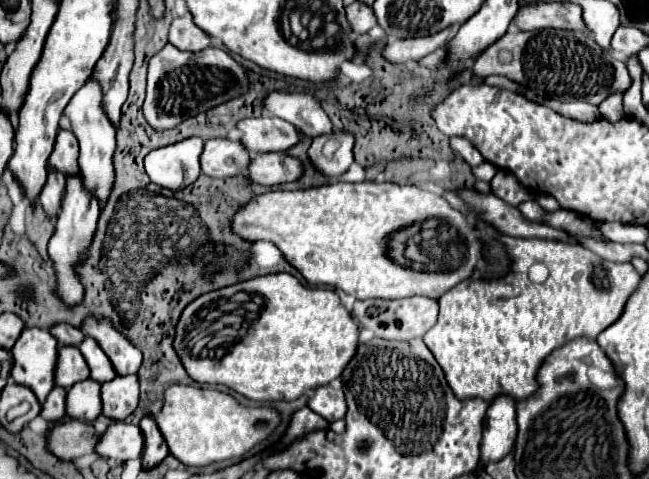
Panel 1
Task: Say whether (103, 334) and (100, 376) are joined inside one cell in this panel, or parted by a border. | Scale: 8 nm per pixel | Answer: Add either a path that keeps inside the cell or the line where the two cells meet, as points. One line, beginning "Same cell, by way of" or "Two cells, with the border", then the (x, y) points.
Two cells, with the border (86, 336), (92, 337), (98, 342), (104, 354), (108, 355), (117, 376)

